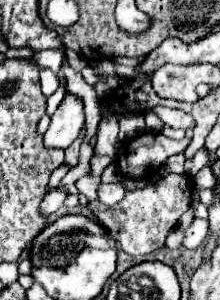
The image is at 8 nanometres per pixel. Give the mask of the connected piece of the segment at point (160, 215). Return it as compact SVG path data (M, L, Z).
M170 173L158 185L136 189L112 207L96 199L88 203L88 209L108 229L108 233L114 237L120 249L136 257L136 255L148 255L152 251L162 249L166 235L170 233L170 229L176 227L178 219L186 213L186 209L190 207L190 201L192 201L192 187L190 187L188 177Z

